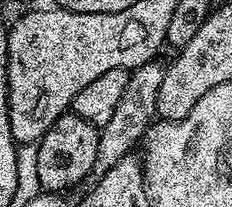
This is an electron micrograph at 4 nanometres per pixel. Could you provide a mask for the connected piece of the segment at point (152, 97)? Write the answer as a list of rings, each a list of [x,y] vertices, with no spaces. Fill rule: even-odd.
[[[160,62],[143,64],[141,68],[131,69],[128,77],[126,91],[122,98],[118,98],[118,106],[114,106],[114,114],[110,122],[100,128],[100,141],[98,142],[98,158],[94,158],[91,175],[99,178],[107,174],[122,158],[133,155],[132,147],[139,145],[147,136],[149,128],[157,119],[156,107],[158,106],[158,86],[162,86],[165,65]]]

